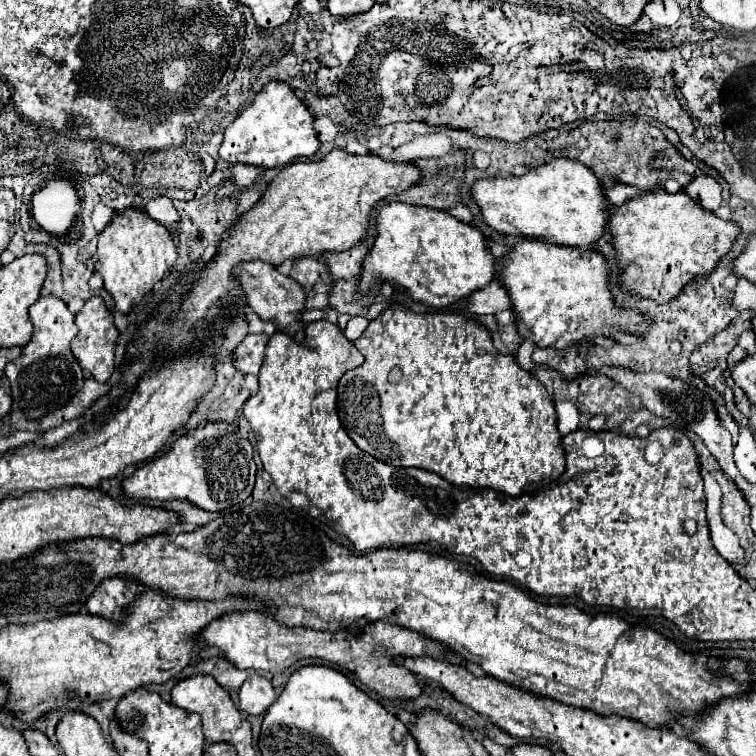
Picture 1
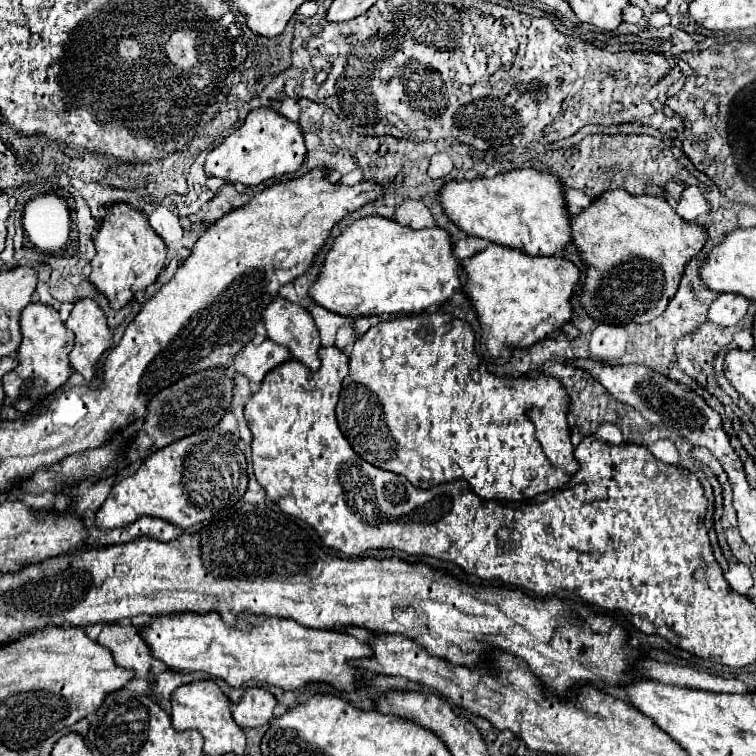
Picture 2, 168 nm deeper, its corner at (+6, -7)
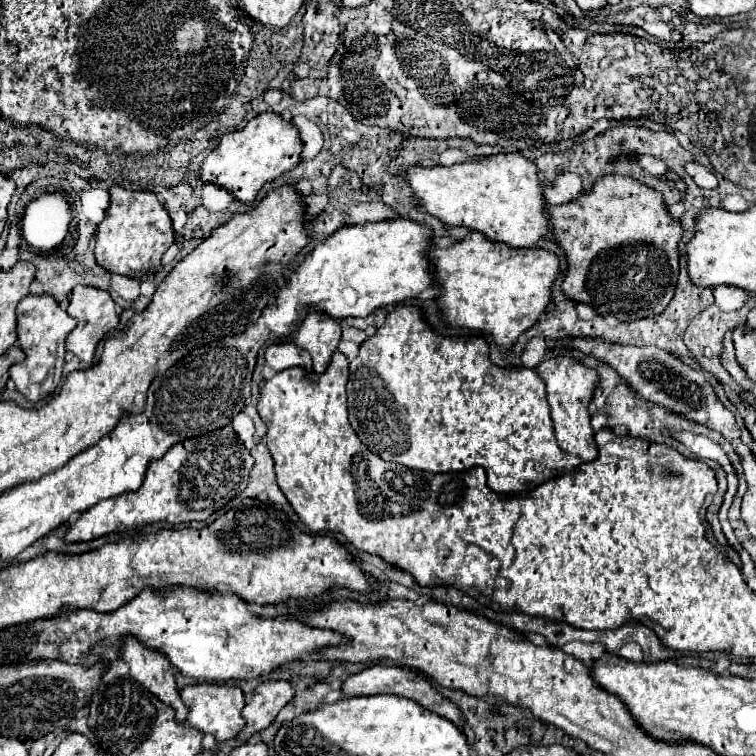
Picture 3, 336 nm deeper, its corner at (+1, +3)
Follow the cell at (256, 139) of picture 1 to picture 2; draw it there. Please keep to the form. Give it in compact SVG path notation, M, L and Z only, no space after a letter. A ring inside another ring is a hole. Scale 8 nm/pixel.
M259 108L249 112L243 126L227 136L223 144L209 152L205 160L205 174L217 176L229 184L243 184L245 188L253 188L273 176L293 174L301 168L305 160L307 148L303 142L303 132L297 122L287 120L269 108Z

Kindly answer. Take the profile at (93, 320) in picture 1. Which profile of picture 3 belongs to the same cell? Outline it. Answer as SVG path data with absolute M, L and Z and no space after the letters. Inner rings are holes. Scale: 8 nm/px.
M76 286L72 290L72 296L70 296L70 306L68 306L68 314L72 318L76 318L78 326L68 334L66 338L66 348L70 352L74 352L80 360L84 360L86 364L92 364L92 358L94 358L94 352L96 352L96 346L98 342L118 326L118 314L116 314L116 304L110 296L110 292L106 290L98 290L98 288L92 288L92 286Z

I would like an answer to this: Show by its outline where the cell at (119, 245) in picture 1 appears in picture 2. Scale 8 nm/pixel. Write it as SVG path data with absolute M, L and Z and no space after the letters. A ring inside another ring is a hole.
M123 202L113 204L107 210L107 216L103 218L93 242L95 258L91 260L93 272L89 280L109 298L113 308L123 308L137 290L145 290L149 284L153 284L167 258L167 246L151 228L147 218L137 208Z

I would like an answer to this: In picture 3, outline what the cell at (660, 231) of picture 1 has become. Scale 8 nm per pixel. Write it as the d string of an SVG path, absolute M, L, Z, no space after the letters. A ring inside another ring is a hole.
M602 176L590 192L568 204L548 206L548 212L554 240L568 256L564 294L620 322L664 312L678 282L682 224L670 216L660 192L634 178Z

